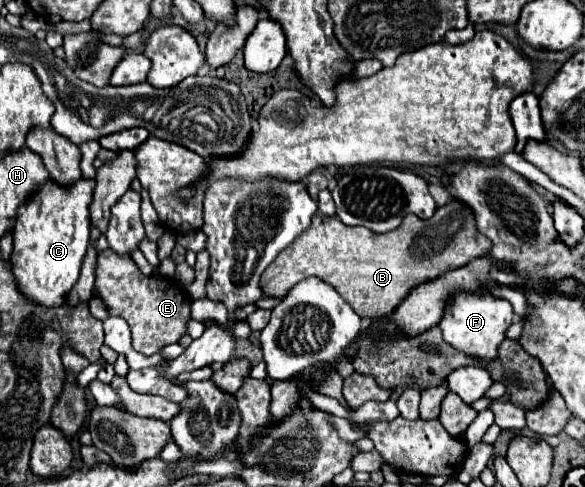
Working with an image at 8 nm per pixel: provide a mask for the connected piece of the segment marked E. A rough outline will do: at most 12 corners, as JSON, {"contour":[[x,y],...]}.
{"contour":[[101,251],[95,295],[131,327],[133,349],[159,353],[187,335],[191,297]]}

